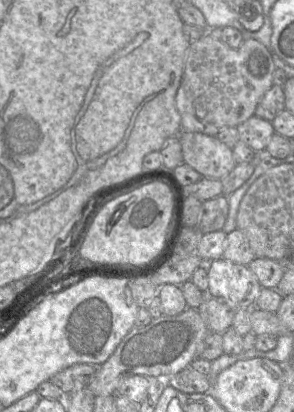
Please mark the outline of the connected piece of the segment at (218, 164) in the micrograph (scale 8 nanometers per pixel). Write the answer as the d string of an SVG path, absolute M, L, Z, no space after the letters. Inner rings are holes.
M180 128L178 137L182 148L183 162L195 169L202 177L222 179L234 168L232 149L216 136L200 132L185 132Z

